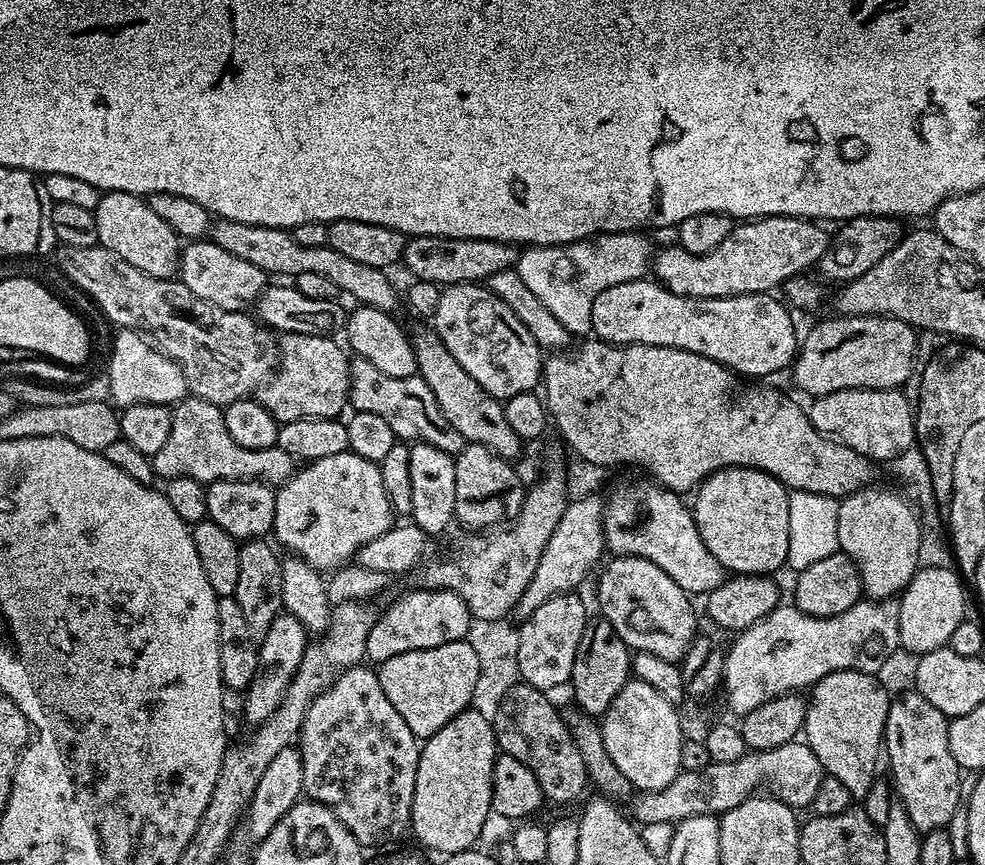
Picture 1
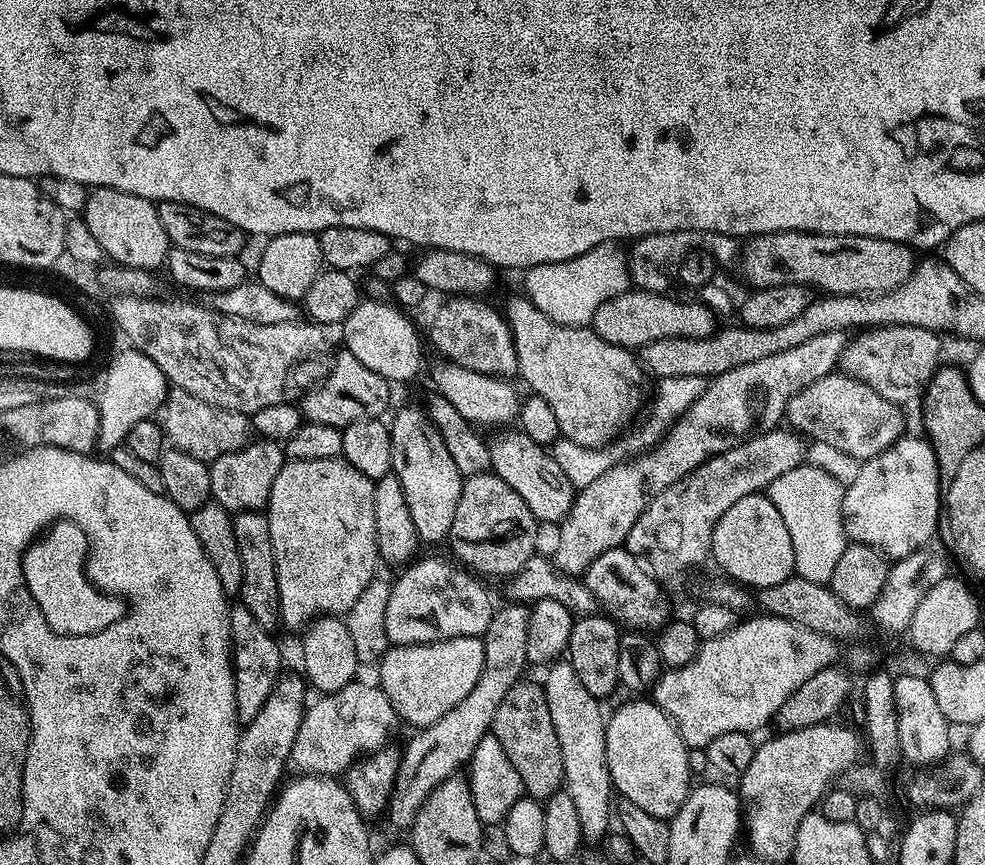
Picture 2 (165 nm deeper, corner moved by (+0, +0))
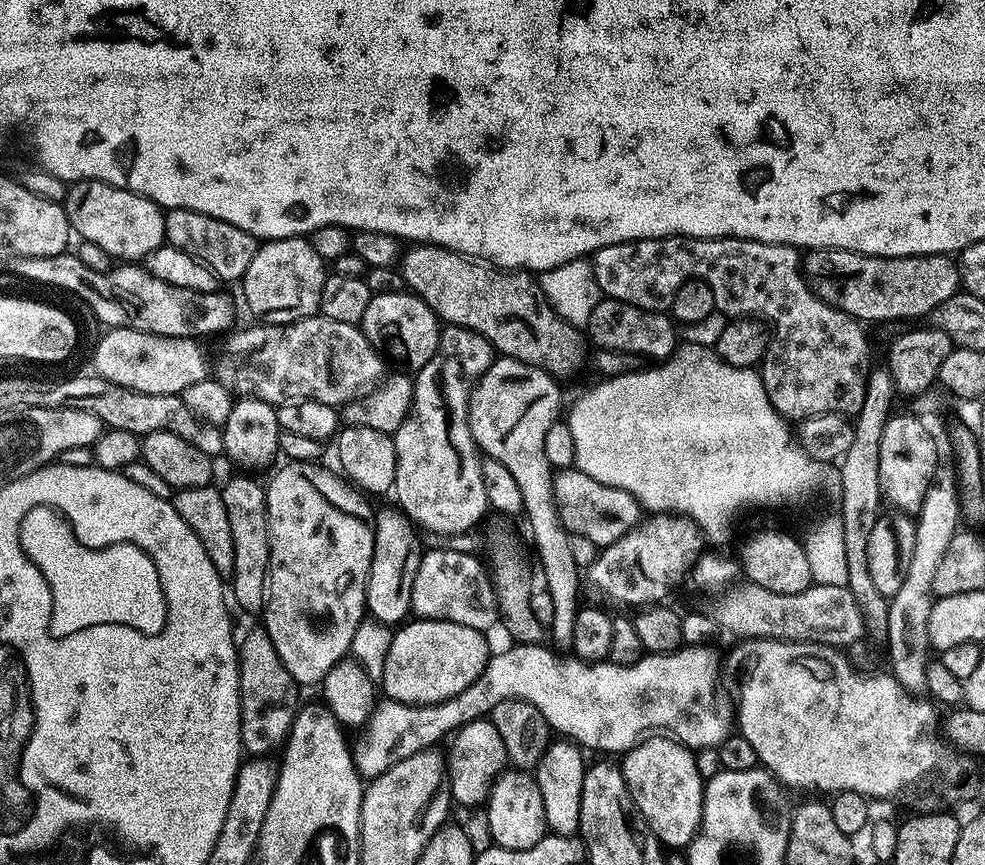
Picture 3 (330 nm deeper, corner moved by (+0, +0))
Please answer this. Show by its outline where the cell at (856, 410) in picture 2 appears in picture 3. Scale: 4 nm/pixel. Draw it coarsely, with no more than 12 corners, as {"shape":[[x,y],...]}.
{"shape":[[693,236],[599,248],[610,300],[671,309],[699,278],[774,325],[759,373],[785,421],[866,399],[861,321],[789,244]]}

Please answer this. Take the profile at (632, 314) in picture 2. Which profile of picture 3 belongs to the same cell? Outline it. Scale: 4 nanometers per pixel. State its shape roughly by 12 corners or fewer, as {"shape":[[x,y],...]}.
{"shape":[[601,298],[586,325],[600,350],[667,360],[671,315]]}

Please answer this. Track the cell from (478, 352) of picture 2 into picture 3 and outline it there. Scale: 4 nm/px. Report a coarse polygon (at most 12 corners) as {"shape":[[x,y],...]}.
{"shape":[[439,329],[394,433],[394,497],[423,531],[489,511],[468,425],[486,337]]}

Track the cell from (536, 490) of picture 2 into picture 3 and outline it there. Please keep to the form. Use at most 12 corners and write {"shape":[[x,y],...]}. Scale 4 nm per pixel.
{"shape":[[575,466],[553,475],[565,530],[593,546],[642,519],[626,490]]}

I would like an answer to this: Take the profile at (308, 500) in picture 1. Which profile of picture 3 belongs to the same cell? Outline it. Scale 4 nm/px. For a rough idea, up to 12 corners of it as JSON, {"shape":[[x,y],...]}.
{"shape":[[343,475],[270,484],[262,627],[300,686],[366,618],[374,508]]}

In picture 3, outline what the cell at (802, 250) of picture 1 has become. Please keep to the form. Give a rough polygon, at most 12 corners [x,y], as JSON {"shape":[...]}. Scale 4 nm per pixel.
{"shape":[[813,248],[819,300],[861,322],[925,317],[962,288],[951,255]]}

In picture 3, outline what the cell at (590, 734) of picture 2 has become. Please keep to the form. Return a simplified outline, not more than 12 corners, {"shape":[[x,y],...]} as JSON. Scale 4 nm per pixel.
{"shape":[[509,356],[472,386],[477,449],[524,499],[550,640],[571,649],[582,570],[552,500],[557,377]]}

